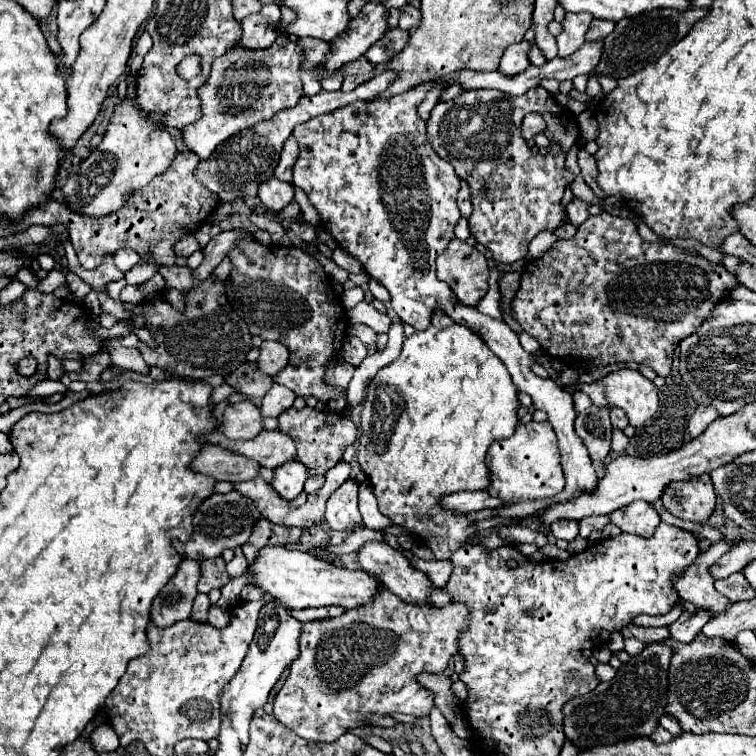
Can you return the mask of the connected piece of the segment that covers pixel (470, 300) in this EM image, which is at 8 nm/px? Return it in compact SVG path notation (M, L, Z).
M452 239L444 253L436 259L436 275L454 287L456 297L474 307L488 291L488 261L472 245Z

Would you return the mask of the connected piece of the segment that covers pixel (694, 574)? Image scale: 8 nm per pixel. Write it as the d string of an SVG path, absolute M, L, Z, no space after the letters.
M728 541L712 543L712 547L704 553L704 557L696 557L696 561L690 567L686 567L686 573L678 577L678 581L674 583L678 595L684 601L694 603L698 609L710 611L712 615L726 613L730 601L714 589L714 579L708 575L708 567L714 561L718 561L726 551L730 551L730 547L734 547L734 543Z

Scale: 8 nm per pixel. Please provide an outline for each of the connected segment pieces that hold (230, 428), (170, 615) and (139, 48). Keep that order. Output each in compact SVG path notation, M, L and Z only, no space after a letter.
M242 401L228 405L222 417L222 433L228 439L252 439L264 431L262 427L264 417L260 415L260 409L252 401Z
M184 559L178 567L176 577L162 589L162 593L154 599L150 617L158 627L174 625L176 621L188 619L192 603L198 595L198 579L200 579L200 563L194 559Z
M144 32L136 41L134 50L137 55L144 57L149 52L151 47L152 47L152 38L147 32Z

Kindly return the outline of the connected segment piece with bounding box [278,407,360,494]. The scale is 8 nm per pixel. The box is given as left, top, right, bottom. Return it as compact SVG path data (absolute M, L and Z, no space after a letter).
M290 407L286 413L278 417L280 421L280 431L290 435L298 447L298 457L296 461L302 461L308 469L314 469L315 476L306 480L304 491L314 493L322 487L324 483L324 473L332 469L344 455L344 449L348 445L354 445L358 439L358 427L348 419L342 417L340 413L328 413L328 411L318 411L312 407L304 409L294 409Z

